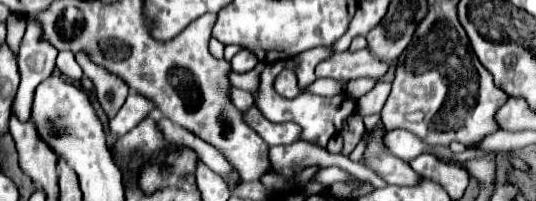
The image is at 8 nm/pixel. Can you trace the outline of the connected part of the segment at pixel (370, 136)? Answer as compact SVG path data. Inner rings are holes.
M375 125L373 129L365 129L363 139L367 141L367 147L361 163L373 169L385 183L415 185L421 179L421 175L417 175L405 161L401 161L387 149L387 145L383 143L385 135L387 135L387 129L381 125Z

